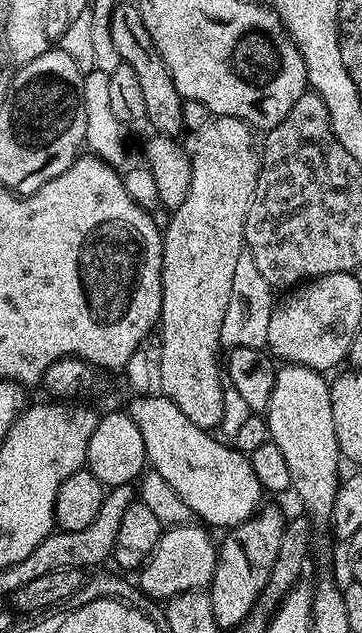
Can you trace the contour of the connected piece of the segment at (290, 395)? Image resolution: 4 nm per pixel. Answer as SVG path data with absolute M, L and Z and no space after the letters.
M283 364L275 371L273 392L269 396L269 404L265 411L267 427L271 433L271 441L281 448L285 456L285 464L289 468L291 490L303 501L302 513L311 519L312 527L326 527L333 516L333 504L339 495L339 462L341 455L337 444L337 432L333 428L333 404L331 403L331 388L320 371L310 370L307 366L292 366Z

